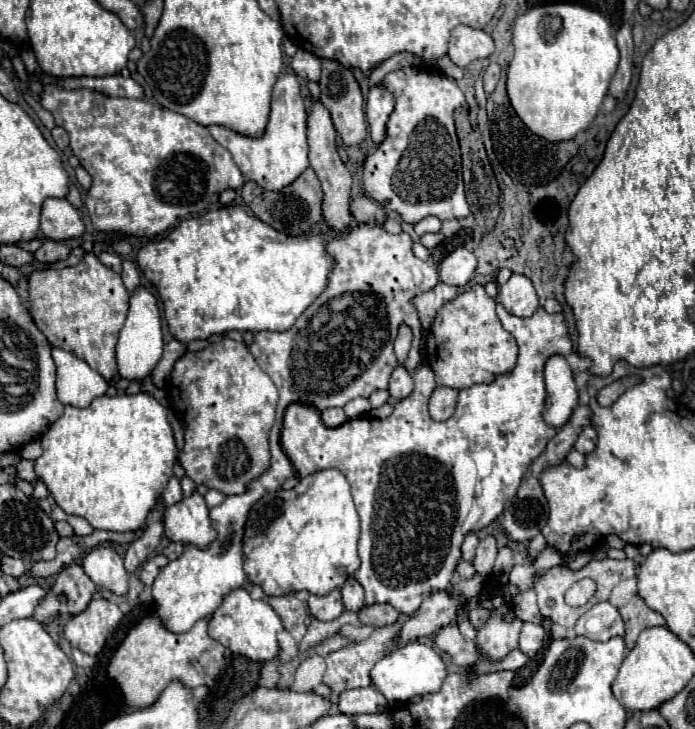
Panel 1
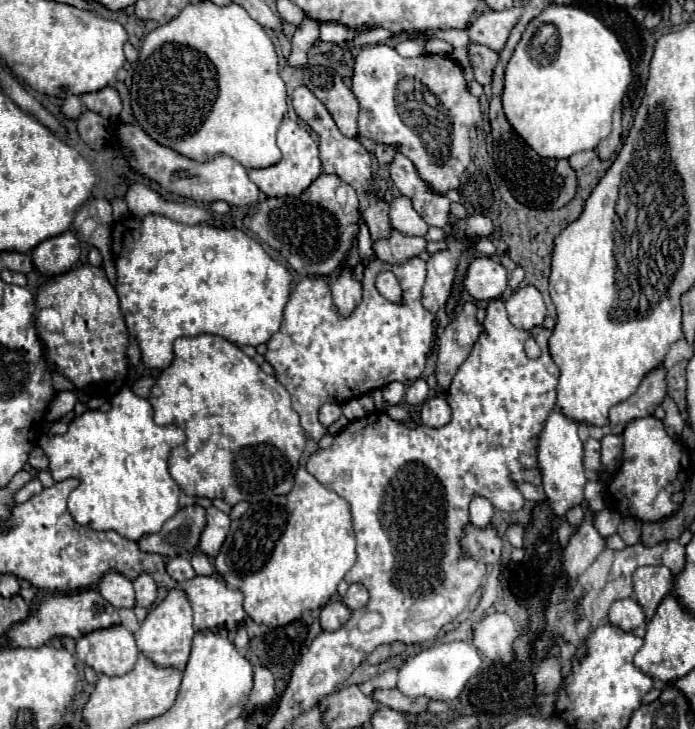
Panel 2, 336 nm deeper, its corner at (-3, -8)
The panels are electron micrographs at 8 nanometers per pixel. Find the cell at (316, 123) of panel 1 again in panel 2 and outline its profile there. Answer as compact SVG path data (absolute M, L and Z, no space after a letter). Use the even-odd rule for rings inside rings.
M346 262L342 264L338 278L332 280L330 288L332 288L334 304L338 306L340 314L344 314L344 316L350 314L356 308L356 304L360 304L360 300L362 300L362 284L354 276L354 268L348 266Z

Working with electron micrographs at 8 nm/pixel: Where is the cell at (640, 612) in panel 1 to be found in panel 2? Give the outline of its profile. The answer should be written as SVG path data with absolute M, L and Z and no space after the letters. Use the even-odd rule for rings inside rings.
M644 566L632 576L634 598L644 608L646 622L652 620L660 602L672 592L672 572L666 566Z

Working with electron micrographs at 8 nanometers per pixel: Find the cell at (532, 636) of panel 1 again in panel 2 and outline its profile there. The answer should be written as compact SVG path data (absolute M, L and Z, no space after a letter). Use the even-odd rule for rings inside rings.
M492 612L482 618L474 630L474 646L494 662L514 660L514 642L522 630L504 612Z

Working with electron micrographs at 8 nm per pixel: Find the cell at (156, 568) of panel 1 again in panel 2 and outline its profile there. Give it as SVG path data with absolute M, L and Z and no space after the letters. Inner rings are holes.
M176 556L176 558L168 560L166 572L168 572L170 578L174 578L176 582L184 582L184 580L190 580L190 578L196 576L194 568L190 566L190 560L188 560L188 558L182 558L182 556Z

